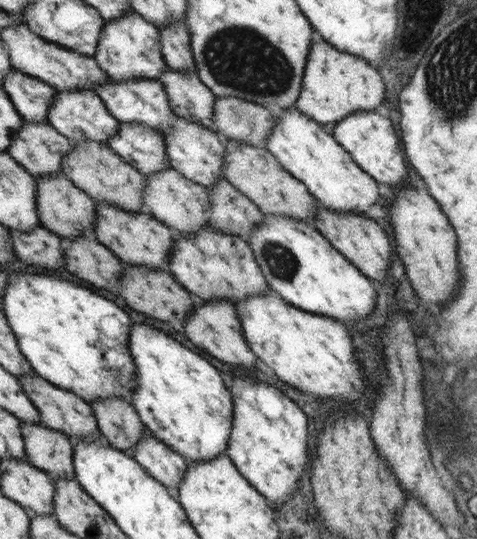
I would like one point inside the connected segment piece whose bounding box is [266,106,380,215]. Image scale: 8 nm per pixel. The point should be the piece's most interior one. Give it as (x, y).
(308, 150)

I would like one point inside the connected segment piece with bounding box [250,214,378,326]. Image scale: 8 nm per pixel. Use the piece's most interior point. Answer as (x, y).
(302, 266)

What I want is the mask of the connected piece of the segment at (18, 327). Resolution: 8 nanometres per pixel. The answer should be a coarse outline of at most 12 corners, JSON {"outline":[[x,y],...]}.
{"outline":[[10,282],[4,308],[44,378],[132,403],[132,316],[74,282]]}

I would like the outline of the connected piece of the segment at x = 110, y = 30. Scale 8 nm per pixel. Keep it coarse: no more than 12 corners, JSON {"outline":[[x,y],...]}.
{"outline":[[134,8],[107,21],[95,57],[120,83],[169,68],[161,27]]}

